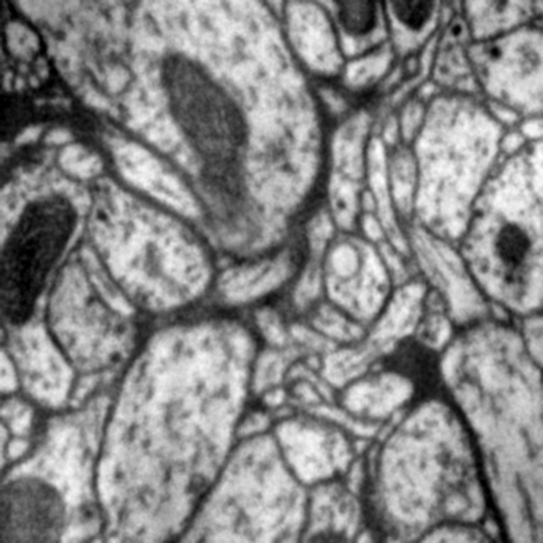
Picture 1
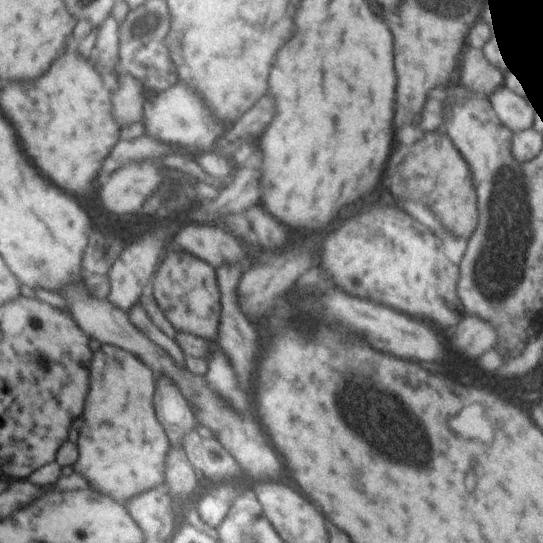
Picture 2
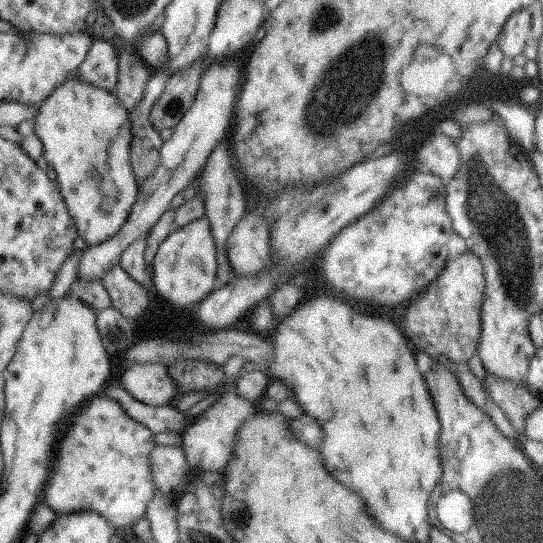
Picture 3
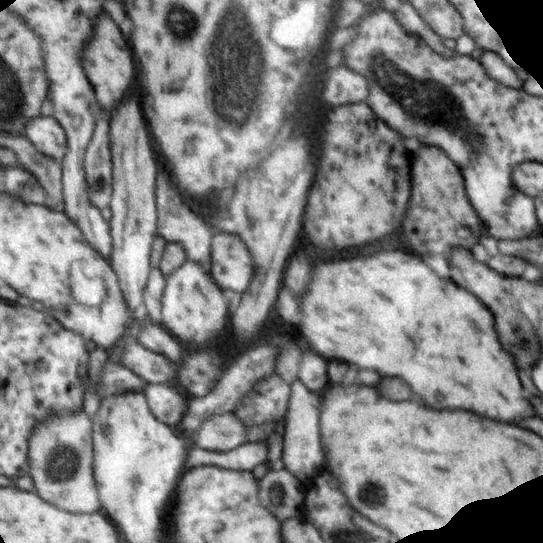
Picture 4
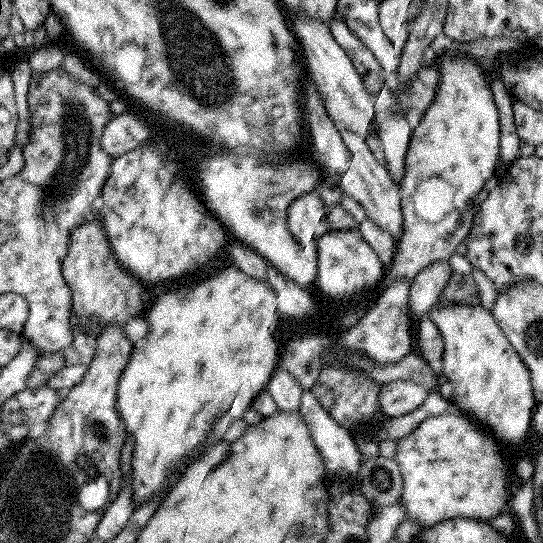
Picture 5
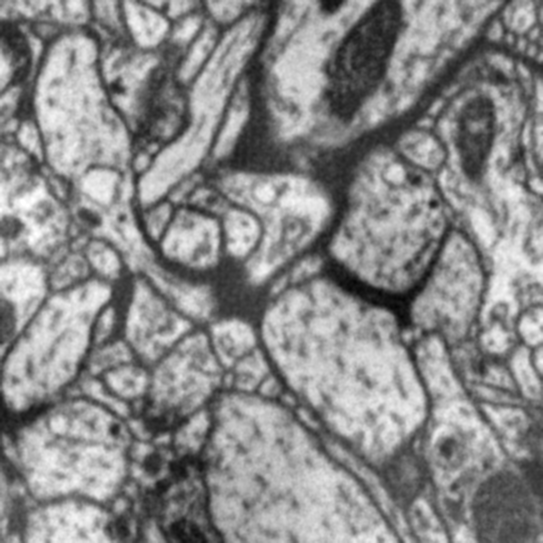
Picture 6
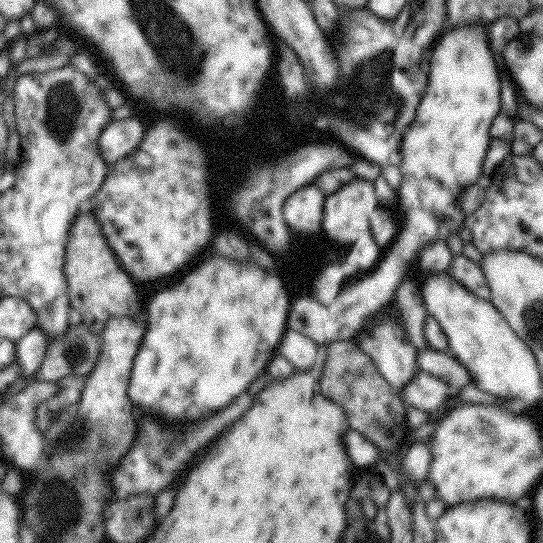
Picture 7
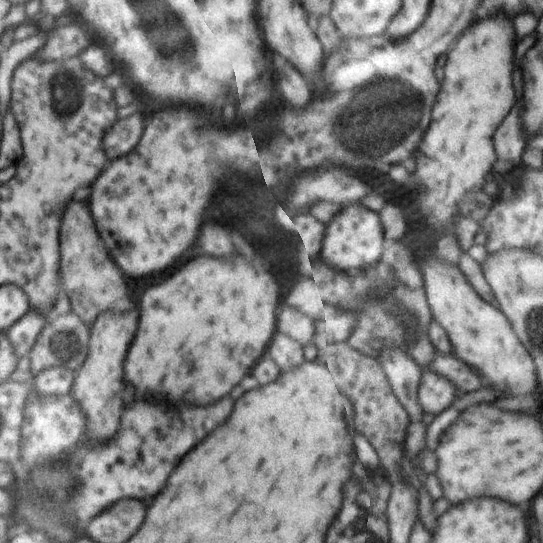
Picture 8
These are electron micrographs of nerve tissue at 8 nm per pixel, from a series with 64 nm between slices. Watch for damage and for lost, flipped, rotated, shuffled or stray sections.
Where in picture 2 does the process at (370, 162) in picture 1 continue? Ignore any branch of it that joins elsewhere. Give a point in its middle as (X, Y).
(140, 316)

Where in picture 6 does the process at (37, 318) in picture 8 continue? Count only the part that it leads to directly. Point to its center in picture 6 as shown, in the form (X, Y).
(521, 362)

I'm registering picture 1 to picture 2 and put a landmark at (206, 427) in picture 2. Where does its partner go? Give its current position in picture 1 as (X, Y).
(371, 137)

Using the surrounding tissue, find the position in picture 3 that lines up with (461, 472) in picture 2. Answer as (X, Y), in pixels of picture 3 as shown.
(407, 30)

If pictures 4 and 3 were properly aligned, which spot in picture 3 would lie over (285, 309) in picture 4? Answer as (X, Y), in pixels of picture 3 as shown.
(263, 311)

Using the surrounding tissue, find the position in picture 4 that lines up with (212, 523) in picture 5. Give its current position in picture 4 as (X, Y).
(440, 444)

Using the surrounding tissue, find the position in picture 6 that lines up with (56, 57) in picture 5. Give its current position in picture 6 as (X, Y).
(492, 73)

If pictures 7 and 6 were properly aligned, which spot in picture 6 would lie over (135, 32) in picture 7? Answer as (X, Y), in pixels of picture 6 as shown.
(401, 43)

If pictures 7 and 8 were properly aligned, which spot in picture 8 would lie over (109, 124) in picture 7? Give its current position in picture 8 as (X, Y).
(108, 121)

